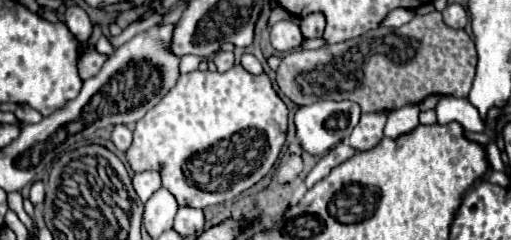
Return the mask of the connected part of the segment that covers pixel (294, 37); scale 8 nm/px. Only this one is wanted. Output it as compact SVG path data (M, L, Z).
M279 21L271 27L271 45L277 51L291 51L299 47L301 41L303 41L303 35L295 21Z

